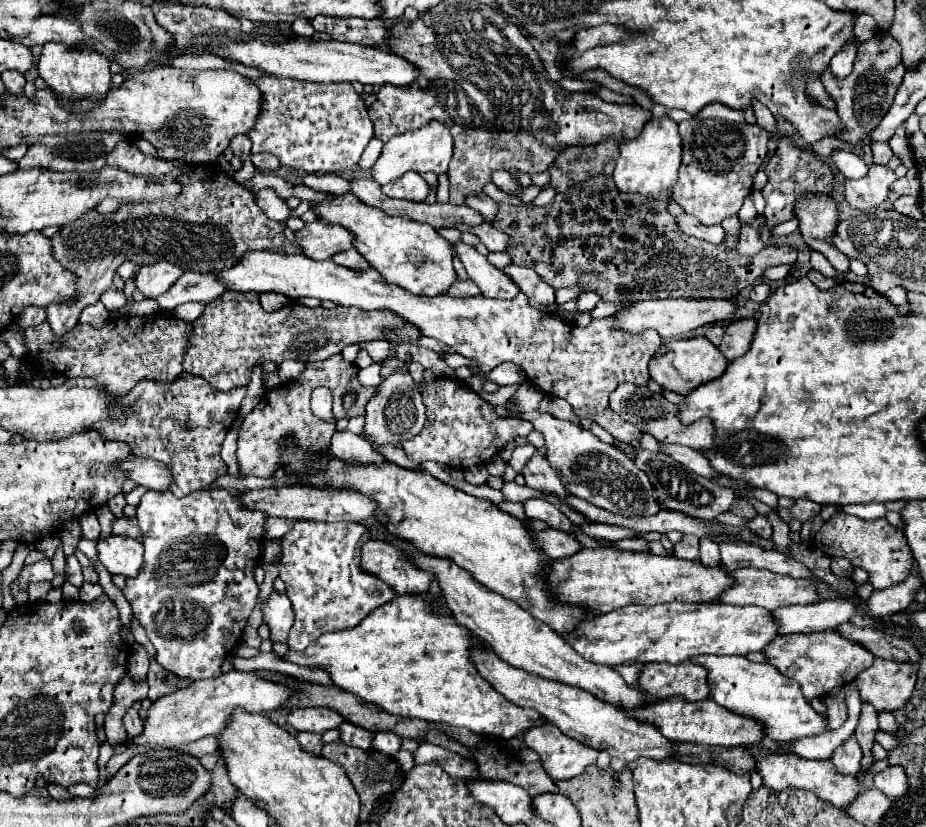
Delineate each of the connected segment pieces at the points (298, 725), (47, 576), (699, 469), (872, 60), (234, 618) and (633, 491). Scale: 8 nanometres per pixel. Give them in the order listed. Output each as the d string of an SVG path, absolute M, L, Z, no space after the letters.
M311 707L311 709L295 709L287 715L287 723L297 731L325 733L329 729L337 729L345 719L327 707Z
M41 559L33 565L27 565L23 567L21 575L19 575L19 585L23 589L27 589L27 583L29 581L53 581L55 577L55 571L53 571L53 565L49 559Z
M659 443L661 453L669 455L671 459L675 459L677 463L681 463L683 467L707 477L707 479L717 479L719 475L715 473L715 469L709 465L709 461L695 449L685 447L685 445L669 445L669 443Z
M877 29L869 41L859 45L853 71L851 75L847 75L847 79L835 79L829 67L823 71L821 81L825 85L825 91L835 99L837 113L845 125L845 131L839 133L837 137L851 143L855 147L855 153L861 153L861 145L859 145L861 137L871 133L881 123L883 115L889 111L895 93L903 81L903 75L905 75L905 65L901 61L899 43L895 43L891 33L883 29Z
M213 489L193 491L187 497L175 497L171 491L147 491L137 505L137 521L143 533L145 557L139 575L127 579L123 595L133 607L135 617L145 627L149 641L157 651L161 667L179 675L179 679L209 679L221 675L225 657L241 641L247 619L257 605L259 585L253 579L253 567L259 565L265 515L247 511L239 505L237 491Z
M523 383L511 397L511 405L515 405L515 411L513 409L507 411L509 417L513 417L515 413L515 417L529 421L535 427L535 431L539 431L545 437L547 461L557 471L565 489L571 495L625 517L647 517L659 513L659 505L649 477L641 469L637 469L637 465L627 455L623 455L621 449L599 441L591 431L583 429L581 425L555 419L549 413L541 413L539 411L541 399L543 391L539 391L539 387Z

